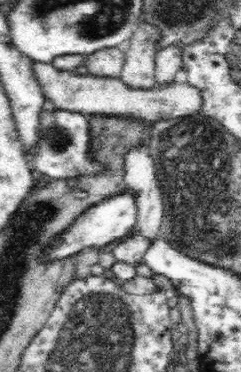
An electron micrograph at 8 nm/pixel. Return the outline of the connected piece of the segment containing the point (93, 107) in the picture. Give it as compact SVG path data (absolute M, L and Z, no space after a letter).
M31 60L30 69L42 93L58 110L108 118L129 119L153 124L169 118L199 113L201 100L195 87L187 82L170 82L149 90L131 88L121 77L97 74L77 74L72 70L58 70L52 63Z

